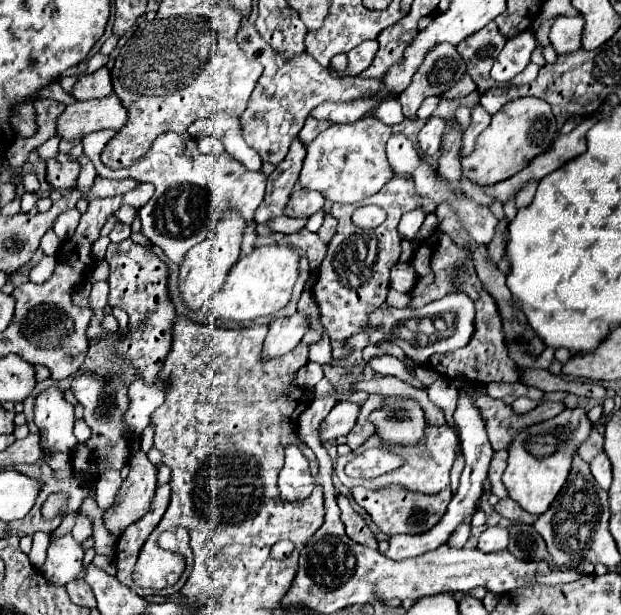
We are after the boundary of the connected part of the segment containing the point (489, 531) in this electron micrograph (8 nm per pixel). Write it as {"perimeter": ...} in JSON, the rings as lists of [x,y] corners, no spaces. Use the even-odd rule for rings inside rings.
{"perimeter":[[[487,527],[479,537],[479,549],[485,553],[501,551],[509,543],[509,533],[503,527]]]}

